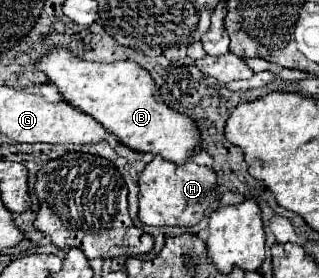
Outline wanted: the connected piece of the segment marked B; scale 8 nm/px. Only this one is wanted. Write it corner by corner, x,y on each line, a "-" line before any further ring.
63,47
49,51
39,61
49,81
61,91
61,95
77,109
99,121
111,135
123,145
135,151
149,151
151,155
165,157
177,165
185,165
193,153
203,149
203,137
199,137
199,125
185,113
179,113
159,97
153,77
137,63
91,63
77,59

